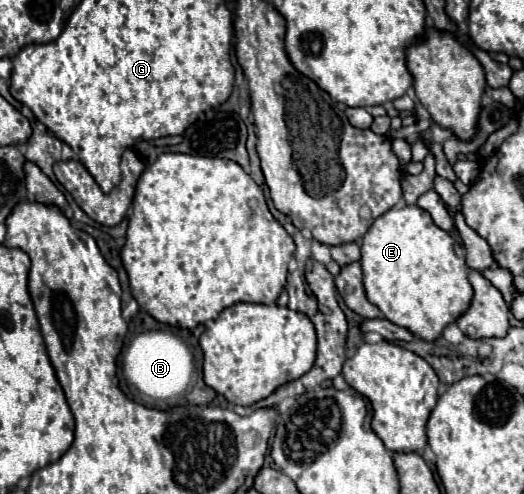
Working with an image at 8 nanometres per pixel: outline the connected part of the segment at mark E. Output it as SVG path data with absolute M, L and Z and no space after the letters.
M398 205L382 213L362 237L362 271L364 271L364 287L368 301L374 303L388 321L394 321L400 327L410 329L416 337L426 341L434 341L442 335L442 329L456 321L462 315L472 297L472 289L468 283L468 265L466 251L460 247L454 237L442 231L432 217L420 209L418 205Z

